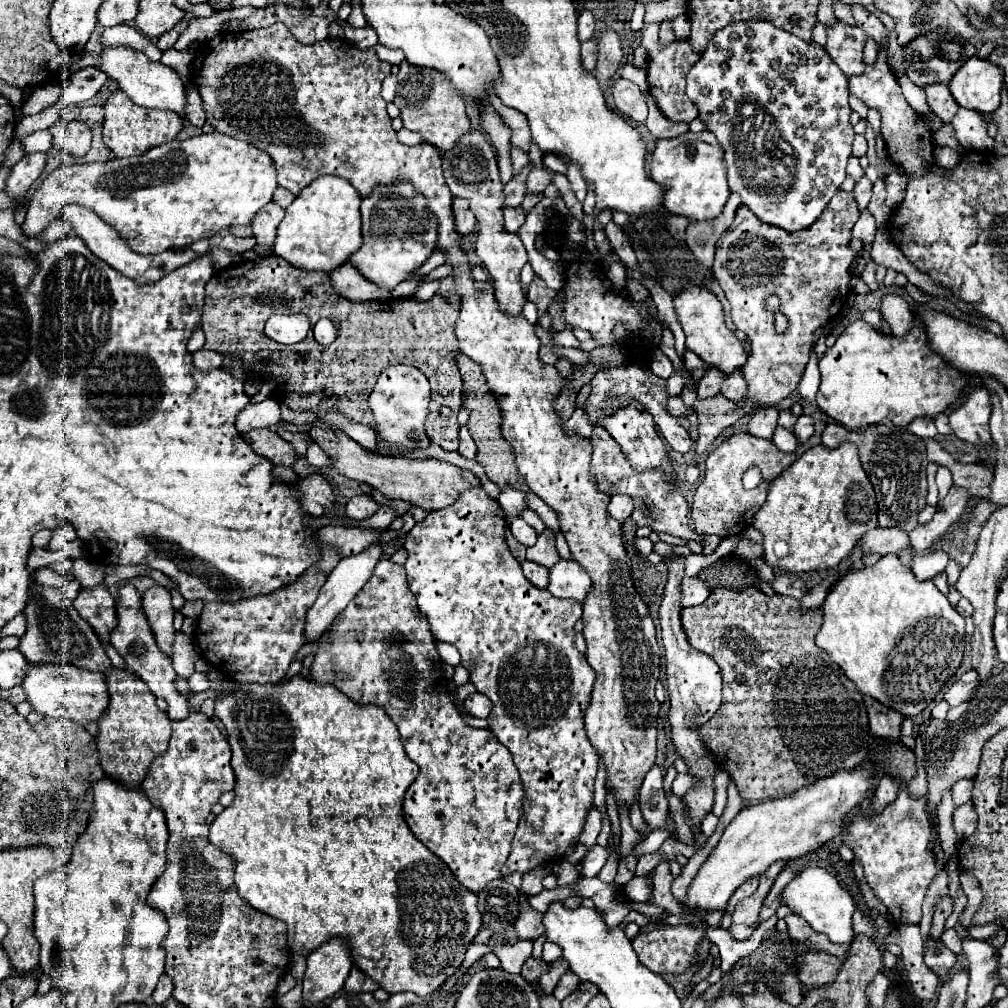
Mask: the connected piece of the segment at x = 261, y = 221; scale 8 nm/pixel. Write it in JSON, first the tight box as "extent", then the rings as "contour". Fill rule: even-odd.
{"extent":[252,201,284,247],"contour":[[[274,201],[268,203],[254,219],[252,219],[252,231],[258,241],[258,245],[264,247],[274,247],[276,239],[276,227],[284,219],[284,209],[276,205]]]}

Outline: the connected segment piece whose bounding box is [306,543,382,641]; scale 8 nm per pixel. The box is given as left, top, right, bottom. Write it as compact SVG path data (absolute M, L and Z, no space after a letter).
M372 543L368 545L360 555L352 555L352 557L342 557L338 561L338 565L332 569L332 573L328 575L326 583L322 585L320 589L320 595L316 599L316 603L312 605L312 609L308 611L308 623L306 623L306 637L308 641L314 641L318 639L318 635L322 635L330 625L332 621L336 619L336 615L350 603L350 599L364 587L366 579L372 575L376 563L382 559L382 547L378 543Z

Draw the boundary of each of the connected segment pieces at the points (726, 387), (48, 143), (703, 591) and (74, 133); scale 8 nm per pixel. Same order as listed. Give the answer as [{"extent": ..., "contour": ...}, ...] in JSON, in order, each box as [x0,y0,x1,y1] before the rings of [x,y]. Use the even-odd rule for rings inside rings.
[{"extent":[720,369,748,401],"contour":[[[742,369],[740,371],[732,371],[732,375],[726,375],[724,383],[722,383],[722,391],[720,391],[726,399],[732,401],[742,401],[748,393],[748,383],[744,379]]]},{"extent":[16,129,52,153],"contour":[[[48,129],[34,131],[28,135],[16,135],[16,141],[22,145],[26,153],[48,153],[52,149],[52,133]]]},{"extent":[682,577,710,607],"contour":[[[686,577],[682,581],[682,607],[702,605],[710,595],[708,585],[698,577]]]},{"extent":[54,121,92,157],"contour":[[[66,121],[60,127],[54,127],[54,147],[74,157],[82,157],[90,149],[90,139],[92,133],[82,121]]]}]

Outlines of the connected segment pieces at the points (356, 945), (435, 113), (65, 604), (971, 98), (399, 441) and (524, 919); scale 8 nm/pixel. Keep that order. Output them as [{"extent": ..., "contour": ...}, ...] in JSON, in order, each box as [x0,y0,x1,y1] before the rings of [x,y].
[{"extent":[210,675,480,995],"contour":[[[294,675],[284,683],[244,683],[232,691],[220,691],[214,699],[214,715],[224,723],[228,743],[232,747],[232,769],[236,773],[234,801],[216,815],[210,825],[210,841],[218,847],[224,847],[236,861],[234,867],[234,885],[242,899],[246,899],[254,909],[264,911],[266,915],[278,917],[288,925],[288,947],[294,953],[308,955],[316,947],[320,947],[330,937],[346,937],[352,947],[354,963],[370,975],[382,989],[390,995],[400,991],[412,991],[416,995],[428,995],[446,977],[450,977],[462,963],[472,937],[480,931],[480,911],[476,907],[476,895],[462,887],[452,871],[432,855],[408,829],[402,817],[402,801],[408,787],[414,783],[420,767],[412,759],[408,759],[398,727],[388,719],[386,711],[380,705],[360,705],[352,703],[336,685],[318,685],[316,681]]]},{"extent":[394,61,470,151],"contour":[[[402,61],[398,71],[398,91],[394,103],[402,111],[400,117],[404,121],[404,127],[420,133],[426,143],[438,147],[440,151],[454,147],[458,137],[470,129],[464,99],[460,99],[450,81],[434,69],[414,67],[408,61]]]},{"extent":[20,581,112,671],"contour":[[[32,581],[30,587],[32,595],[24,607],[26,615],[26,631],[20,637],[20,653],[30,663],[62,663],[62,665],[76,665],[88,671],[106,671],[112,667],[106,651],[100,645],[98,635],[90,627],[88,621],[84,621],[78,611],[74,611],[72,601],[64,599],[62,587],[46,587],[38,581]]]},{"extent":[948,55,1004,113],"contour":[[[974,55],[956,71],[948,87],[960,107],[990,113],[1000,107],[1004,71],[992,61]]]},{"extent":[368,365,430,451],"contour":[[[410,365],[386,367],[378,375],[376,387],[368,399],[368,407],[376,421],[378,437],[394,447],[404,447],[408,451],[428,449],[430,439],[424,429],[424,423],[428,419],[428,403],[430,403],[430,383],[420,369],[410,367]]]},{"extent":[514,893,544,939],"contour":[[[520,893],[518,905],[520,905],[520,915],[518,915],[518,919],[514,921],[514,929],[516,929],[518,937],[520,937],[520,939],[536,939],[536,937],[544,935],[542,915],[528,905],[528,895]]]}]

